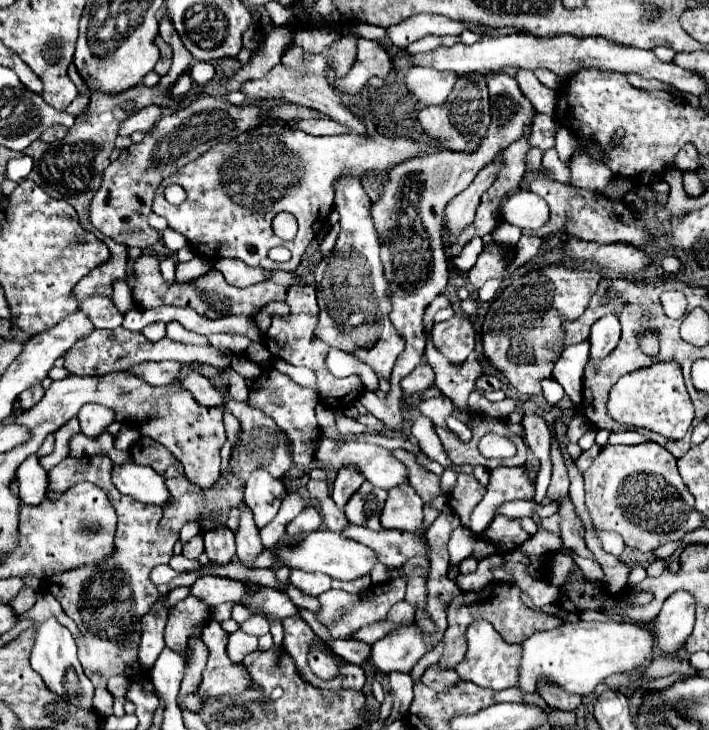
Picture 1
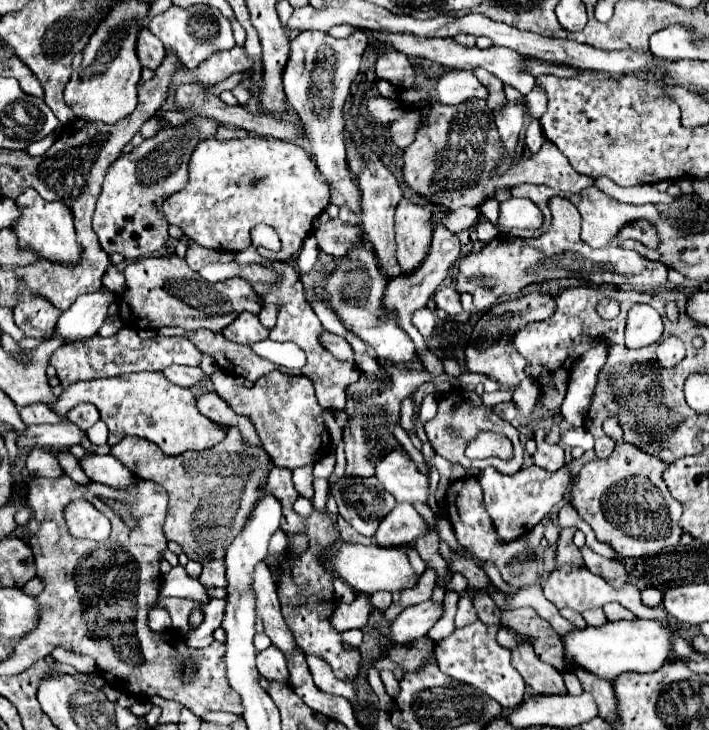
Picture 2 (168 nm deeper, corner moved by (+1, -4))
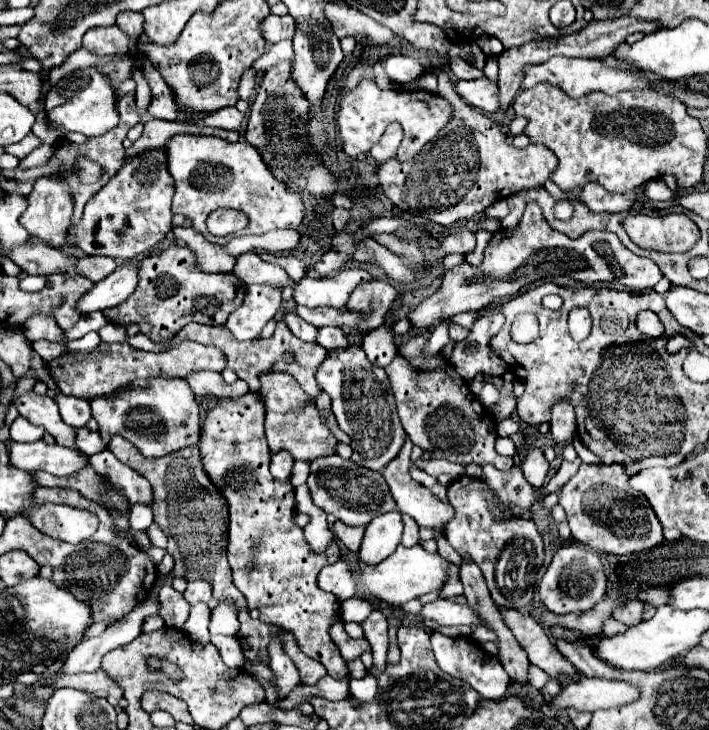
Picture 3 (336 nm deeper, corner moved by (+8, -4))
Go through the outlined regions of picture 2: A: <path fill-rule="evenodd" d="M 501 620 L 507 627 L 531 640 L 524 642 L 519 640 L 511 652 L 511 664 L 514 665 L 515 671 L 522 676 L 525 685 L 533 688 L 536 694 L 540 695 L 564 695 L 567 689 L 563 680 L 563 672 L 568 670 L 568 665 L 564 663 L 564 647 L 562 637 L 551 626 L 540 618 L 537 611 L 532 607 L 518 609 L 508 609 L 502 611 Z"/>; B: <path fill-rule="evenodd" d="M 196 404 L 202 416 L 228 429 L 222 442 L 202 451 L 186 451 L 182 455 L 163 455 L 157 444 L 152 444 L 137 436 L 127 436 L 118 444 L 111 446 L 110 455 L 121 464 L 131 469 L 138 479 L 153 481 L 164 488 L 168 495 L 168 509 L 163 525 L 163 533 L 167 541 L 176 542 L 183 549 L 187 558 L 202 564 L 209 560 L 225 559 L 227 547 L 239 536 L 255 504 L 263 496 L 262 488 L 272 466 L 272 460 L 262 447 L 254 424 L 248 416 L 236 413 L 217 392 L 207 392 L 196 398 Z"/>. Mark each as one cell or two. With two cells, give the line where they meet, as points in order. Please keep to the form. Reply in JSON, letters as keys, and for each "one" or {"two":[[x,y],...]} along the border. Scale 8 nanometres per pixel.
{"A":{"two":[[531,644],[534,653],[541,660],[553,666],[562,675]]},"B":{"two":[[228,429],[235,427],[240,433],[241,441],[244,444],[261,447]]}}

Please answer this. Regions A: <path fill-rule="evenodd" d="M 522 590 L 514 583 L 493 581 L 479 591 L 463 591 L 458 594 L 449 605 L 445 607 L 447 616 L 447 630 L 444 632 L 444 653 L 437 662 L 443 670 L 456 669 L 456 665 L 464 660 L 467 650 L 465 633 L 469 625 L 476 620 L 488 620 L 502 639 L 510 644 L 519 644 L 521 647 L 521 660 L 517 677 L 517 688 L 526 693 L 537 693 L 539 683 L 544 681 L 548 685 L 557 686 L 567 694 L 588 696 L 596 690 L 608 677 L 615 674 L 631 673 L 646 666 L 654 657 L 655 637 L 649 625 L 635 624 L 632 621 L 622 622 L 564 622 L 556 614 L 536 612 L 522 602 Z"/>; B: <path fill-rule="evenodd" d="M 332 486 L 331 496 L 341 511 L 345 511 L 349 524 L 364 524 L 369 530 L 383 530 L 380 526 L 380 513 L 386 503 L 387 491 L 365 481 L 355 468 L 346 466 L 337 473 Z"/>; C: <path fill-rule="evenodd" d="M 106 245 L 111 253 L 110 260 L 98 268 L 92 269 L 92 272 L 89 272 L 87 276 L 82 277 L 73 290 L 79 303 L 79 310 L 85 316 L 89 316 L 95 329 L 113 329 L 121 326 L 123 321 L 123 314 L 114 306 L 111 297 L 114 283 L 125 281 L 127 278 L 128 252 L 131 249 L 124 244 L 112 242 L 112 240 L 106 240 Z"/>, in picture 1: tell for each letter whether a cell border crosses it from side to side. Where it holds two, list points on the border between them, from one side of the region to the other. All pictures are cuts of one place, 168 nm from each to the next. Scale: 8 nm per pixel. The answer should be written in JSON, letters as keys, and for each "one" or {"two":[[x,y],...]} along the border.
{"A":{"two":[[565,623],[550,629],[535,630],[519,644]]},"B":{"two":[[365,481],[349,498],[345,504],[345,510]]},"C":{"two":[[110,297],[96,293],[89,295],[79,303]]}}

